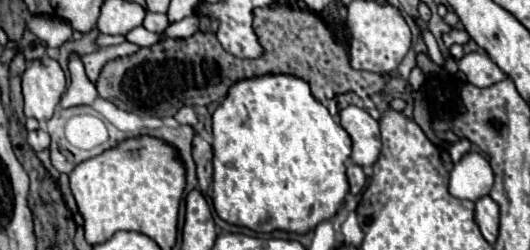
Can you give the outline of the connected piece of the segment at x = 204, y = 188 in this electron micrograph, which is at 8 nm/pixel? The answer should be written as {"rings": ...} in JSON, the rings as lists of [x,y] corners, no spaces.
{"rings":[[[196,135],[192,141],[192,153],[198,169],[198,189],[202,195],[206,195],[212,183],[212,145],[208,145],[200,135]]]}

